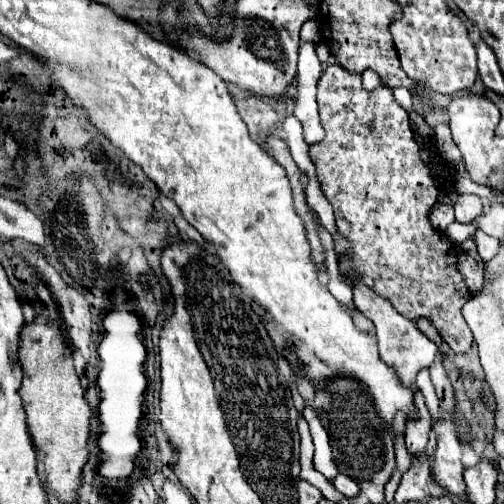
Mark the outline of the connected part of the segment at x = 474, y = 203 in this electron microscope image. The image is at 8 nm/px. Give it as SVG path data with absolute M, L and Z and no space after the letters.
M460 195L454 203L454 209L458 223L470 223L482 213L482 201L476 195Z

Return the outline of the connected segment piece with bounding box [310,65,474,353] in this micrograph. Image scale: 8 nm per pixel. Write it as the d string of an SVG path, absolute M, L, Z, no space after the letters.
M328 65L318 81L318 111L326 137L320 145L310 147L310 157L316 165L322 193L334 207L336 227L354 245L352 265L356 265L356 269L364 273L364 281L368 281L376 293L384 293L404 317L412 321L426 317L452 351L466 353L472 347L474 337L460 309L472 293L458 271L456 245L446 233L434 229L430 223L430 213L438 201L440 189L436 187L428 165L420 159L420 147L412 135L408 113L394 99L390 87L382 85L368 91L364 89L360 75L352 75L346 69L340 69L340 65Z

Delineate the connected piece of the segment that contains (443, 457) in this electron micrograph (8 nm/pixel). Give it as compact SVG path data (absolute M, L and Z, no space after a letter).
M448 417L434 425L438 433L438 447L434 455L434 479L446 487L452 495L464 499L464 465L462 465L462 445L456 437L454 425Z

